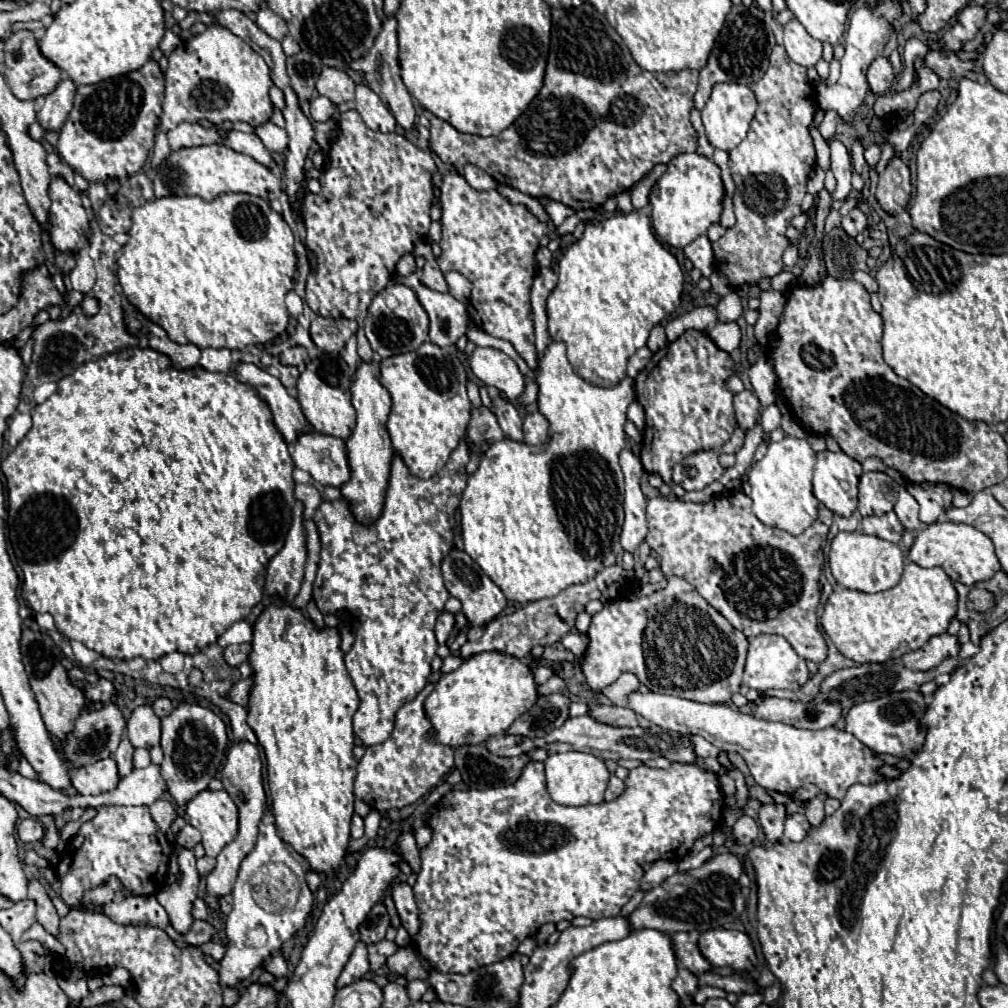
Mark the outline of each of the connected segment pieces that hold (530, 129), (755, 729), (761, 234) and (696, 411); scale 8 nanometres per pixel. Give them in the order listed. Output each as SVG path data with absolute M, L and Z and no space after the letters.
M589 2L581 4L579 8L569 8L569 10L551 10L553 14L553 28L551 28L551 50L549 50L549 58L547 58L547 70L545 70L545 80L543 80L543 88L539 90L539 94L533 98L533 102L529 104L529 108L509 126L505 128L499 136L473 136L473 134L463 134L459 130L455 130L449 122L431 116L431 138L429 138L429 146L431 150L445 162L455 166L457 170L463 170L465 164L475 164L479 168L483 168L487 174L491 174L495 178L497 184L507 184L517 188L523 194L529 194L533 198L549 198L549 200L557 200L573 210L587 210L587 208L597 208L601 204L605 204L605 200L609 196L617 196L629 188L633 188L643 176L649 174L649 170L659 164L659 162L669 162L675 154L683 154L683 152L695 152L697 146L697 134L689 122L689 112L693 108L693 94L697 88L697 78L699 72L697 70L683 70L683 72L661 72L661 76L657 78L653 72L641 70L637 66L637 62L633 60L629 48L625 46L623 38L611 28L611 24L607 22L607 18L603 14L599 14Z
M631 692L629 708L665 730L697 734L725 752L741 754L757 784L769 792L789 794L795 800L807 802L819 792L827 792L831 798L841 800L851 784L873 784L881 778L877 768L883 762L873 756L873 750L853 738L853 734L835 726L823 730L801 730L781 722L759 720L725 704L699 704L679 696L653 692Z
M773 24L775 48L769 56L765 76L749 88L757 98L757 112L749 126L745 140L729 152L731 176L737 184L733 196L735 226L729 228L717 242L713 254L717 270L727 276L733 288L743 284L757 284L761 278L779 274L783 266L783 252L791 246L785 236L791 218L801 212L801 200L807 192L807 178L815 166L815 148L809 134L809 122L815 116L815 90L807 82L807 68L797 66L783 48L783 26Z
M685 330L675 342L669 342L649 358L633 384L637 402L645 410L645 432L641 442L641 464L645 472L655 472L665 484L671 484L671 470L685 456L701 450L719 450L725 442L729 442L737 426L733 392L727 386L729 376L733 376L733 358L701 330Z

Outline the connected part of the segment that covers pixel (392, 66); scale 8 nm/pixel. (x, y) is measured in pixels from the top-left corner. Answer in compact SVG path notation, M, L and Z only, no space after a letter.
M389 18L383 22L383 30L381 34L375 38L375 44L371 46L371 50L367 52L367 56L363 56L361 60L361 72L365 76L365 82L369 84L369 88L383 100L383 104L391 110L391 114L395 116L395 120L405 128L405 130L413 130L413 122L415 122L415 106L411 100L411 94L407 92L401 74L399 74L399 48L397 48L397 20Z

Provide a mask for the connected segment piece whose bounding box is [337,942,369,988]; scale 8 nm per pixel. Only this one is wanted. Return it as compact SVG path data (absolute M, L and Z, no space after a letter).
M357 942L347 966L343 968L339 980L337 980L337 988L347 986L349 982L357 982L363 976L369 974L369 958L367 958L367 946L363 942Z

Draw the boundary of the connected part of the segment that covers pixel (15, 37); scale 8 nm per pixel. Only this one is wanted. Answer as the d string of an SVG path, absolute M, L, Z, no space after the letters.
M19 30L5 40L5 78L7 86L19 100L35 100L53 92L55 86L61 82L63 74L57 66L53 66L53 62L41 56L37 38L29 30Z

